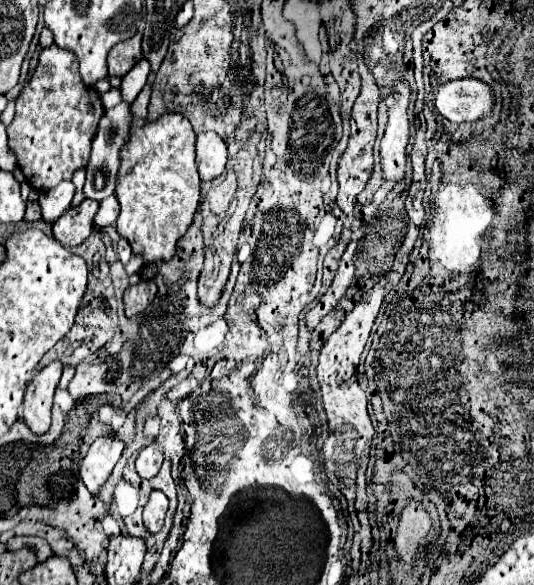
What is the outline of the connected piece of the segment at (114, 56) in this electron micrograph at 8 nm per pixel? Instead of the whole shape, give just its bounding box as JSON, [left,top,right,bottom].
[107,34,143,78]

